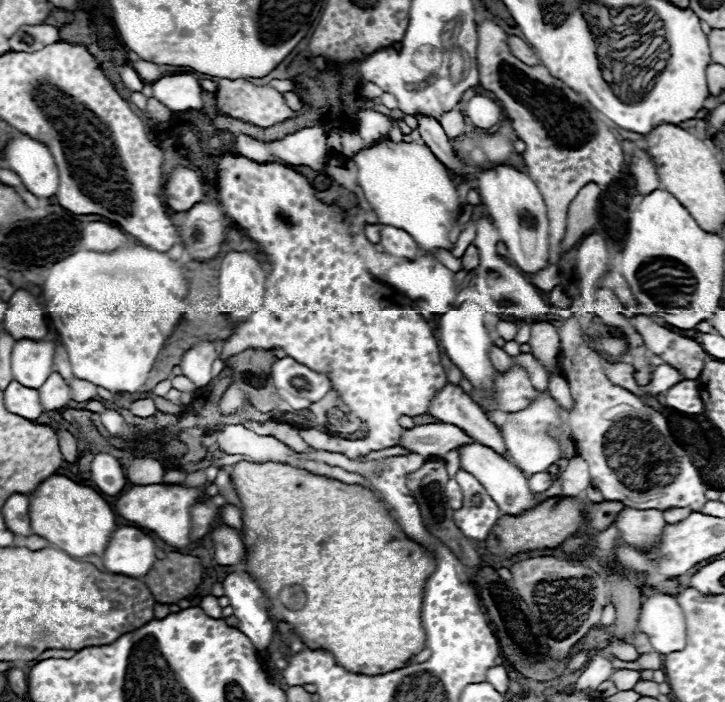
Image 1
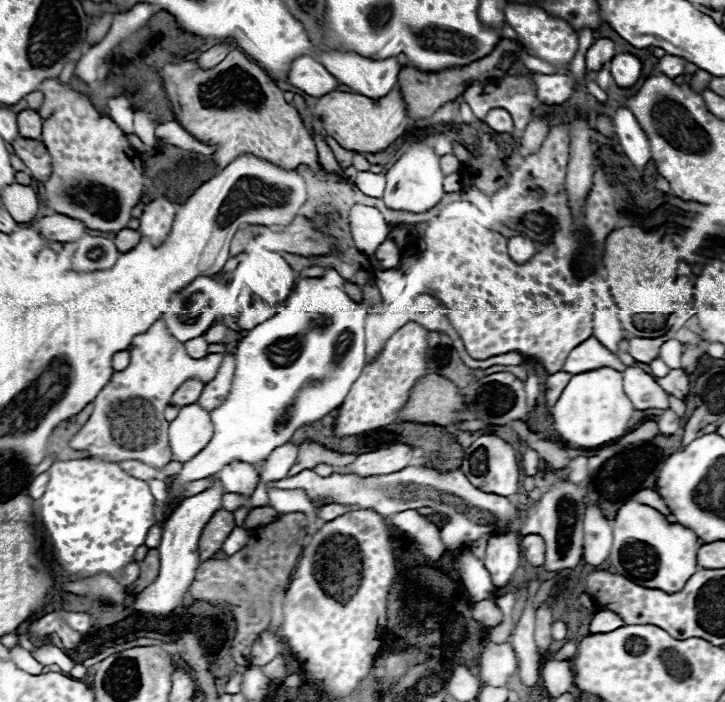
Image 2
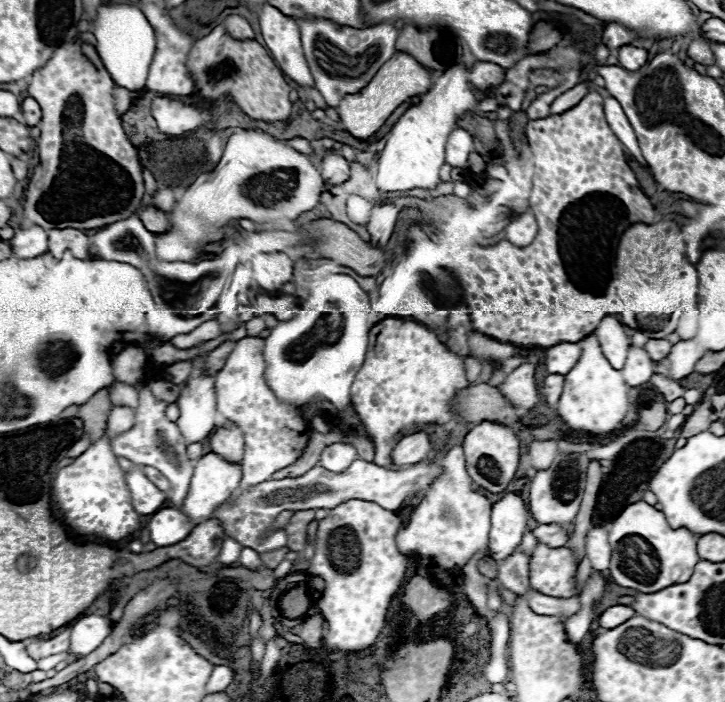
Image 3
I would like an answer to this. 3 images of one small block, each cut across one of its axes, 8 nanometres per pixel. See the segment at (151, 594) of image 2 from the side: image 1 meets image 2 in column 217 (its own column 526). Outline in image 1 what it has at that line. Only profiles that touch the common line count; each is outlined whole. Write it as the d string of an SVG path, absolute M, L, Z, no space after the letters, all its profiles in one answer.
M468 444L468 446L460 446L460 452L462 452L462 458L460 458L460 464L466 472L470 472L484 488L486 492L490 494L490 498L494 498L494 502L498 502L498 508L502 510L502 514L506 516L518 516L526 510L532 510L534 506L538 506L540 502L548 500L548 498L554 498L560 494L560 478L556 482L552 482L550 490L546 490L544 494L534 494L528 490L528 482L526 482L526 476L512 464L508 462L506 458L502 458L500 454L496 454L494 450L482 446L482 444Z

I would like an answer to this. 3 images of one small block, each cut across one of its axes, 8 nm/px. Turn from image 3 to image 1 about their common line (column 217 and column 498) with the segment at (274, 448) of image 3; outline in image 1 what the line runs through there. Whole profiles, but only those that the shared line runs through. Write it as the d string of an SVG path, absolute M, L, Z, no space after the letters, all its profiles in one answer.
M514 362L514 368L510 372L496 374L496 396L500 410L518 412L536 398L536 392L530 384L528 374Z

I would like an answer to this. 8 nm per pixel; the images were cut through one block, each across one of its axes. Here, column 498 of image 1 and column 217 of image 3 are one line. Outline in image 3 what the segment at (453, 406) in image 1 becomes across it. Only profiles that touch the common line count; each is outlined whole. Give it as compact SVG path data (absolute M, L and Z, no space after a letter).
M218 428L210 438L212 452L220 454L224 460L240 464L244 456L244 436L240 428Z

